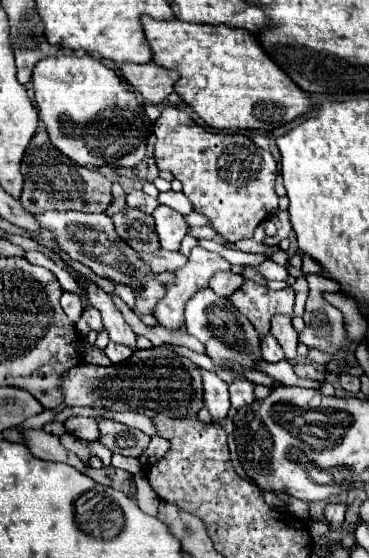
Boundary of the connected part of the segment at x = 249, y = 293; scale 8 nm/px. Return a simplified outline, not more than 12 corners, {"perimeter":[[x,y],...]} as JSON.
{"perimeter":[[254,281],[230,301],[260,337],[274,315],[292,317],[294,291],[278,293]]}

